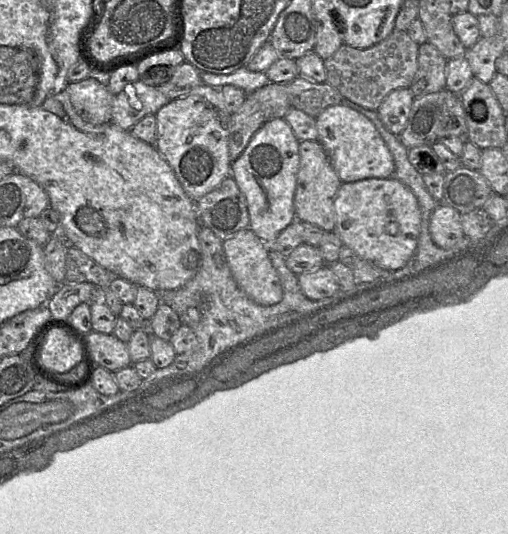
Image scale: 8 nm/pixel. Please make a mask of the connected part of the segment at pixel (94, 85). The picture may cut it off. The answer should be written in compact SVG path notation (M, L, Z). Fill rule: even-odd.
M92 77L68 83L67 93L77 113L87 122L111 122L114 96L107 86Z

